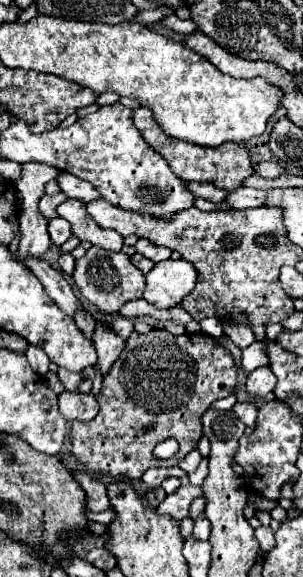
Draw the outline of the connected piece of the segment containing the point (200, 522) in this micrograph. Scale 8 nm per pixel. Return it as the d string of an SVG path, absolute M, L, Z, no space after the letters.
M200 514L196 518L192 534L196 534L196 538L200 538L200 540L208 540L208 536L210 536L210 520L204 514Z

